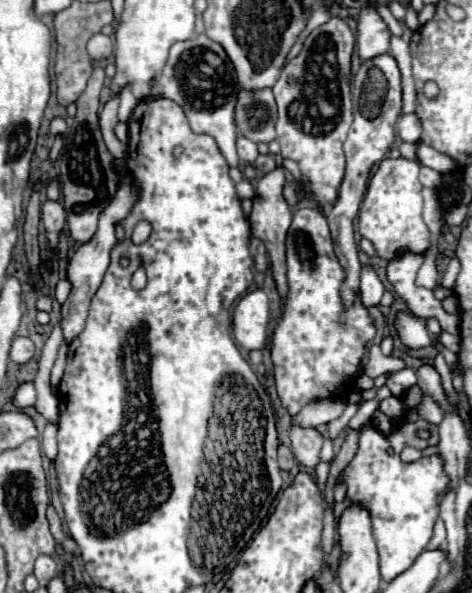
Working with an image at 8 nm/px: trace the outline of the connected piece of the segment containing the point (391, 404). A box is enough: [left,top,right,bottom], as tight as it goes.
[379,396,405,420]

